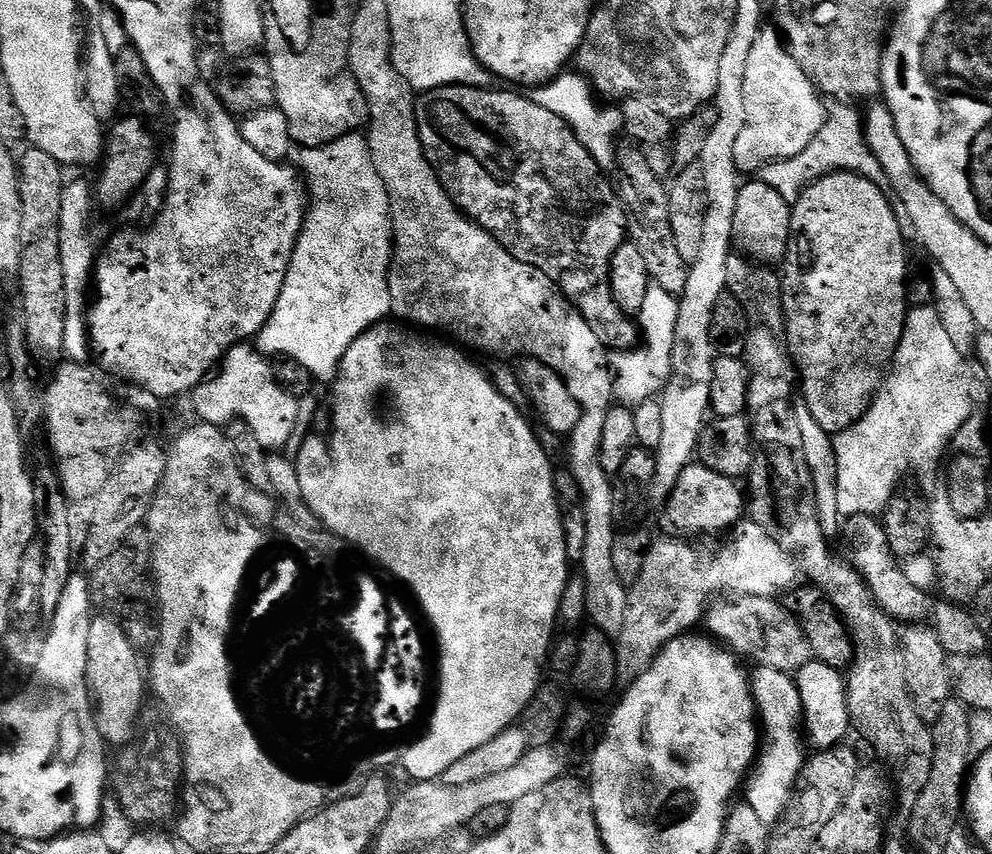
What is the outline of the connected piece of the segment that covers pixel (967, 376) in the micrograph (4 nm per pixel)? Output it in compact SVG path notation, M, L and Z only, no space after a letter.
M913 307L904 319L904 333L896 354L885 375L872 405L854 426L835 433L832 441L837 456L838 510L841 517L876 516L883 513L892 497L897 495L900 480L911 472L932 472L941 467L953 438L974 414L972 408L972 368L969 357L958 354L954 341L942 326L942 318L935 307Z

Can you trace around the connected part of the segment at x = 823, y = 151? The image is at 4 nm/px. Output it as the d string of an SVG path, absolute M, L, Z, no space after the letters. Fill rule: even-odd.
M829 99L826 104L826 115L822 130L814 134L814 142L802 150L802 154L794 154L789 160L777 160L760 169L759 179L766 186L778 190L782 198L795 202L802 195L805 188L815 180L820 180L830 172L856 172L862 178L874 182L874 186L884 188L888 184L888 175L878 162L872 147L868 145L865 125L860 125L860 116L855 112L851 103Z

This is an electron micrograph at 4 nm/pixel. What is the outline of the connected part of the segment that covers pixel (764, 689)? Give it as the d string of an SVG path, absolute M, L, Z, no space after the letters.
M757 667L755 671L756 673L754 671L751 673L750 679L752 697L756 699L758 720L762 725L762 747L759 749L758 759L746 780L746 792L748 788L746 803L758 813L758 818L762 818L762 822L766 822L769 826L776 826L781 823L782 817L793 801L806 761L806 753L804 754L804 748L800 745L800 724L802 728L804 707L802 706L802 698L798 694L795 679L789 673L762 667Z

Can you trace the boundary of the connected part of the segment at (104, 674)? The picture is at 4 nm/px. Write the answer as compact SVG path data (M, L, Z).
M97 615L90 626L88 647L88 691L94 705L96 729L105 745L124 746L133 739L132 727L146 696L146 672L140 669L137 649L122 630L119 619Z

